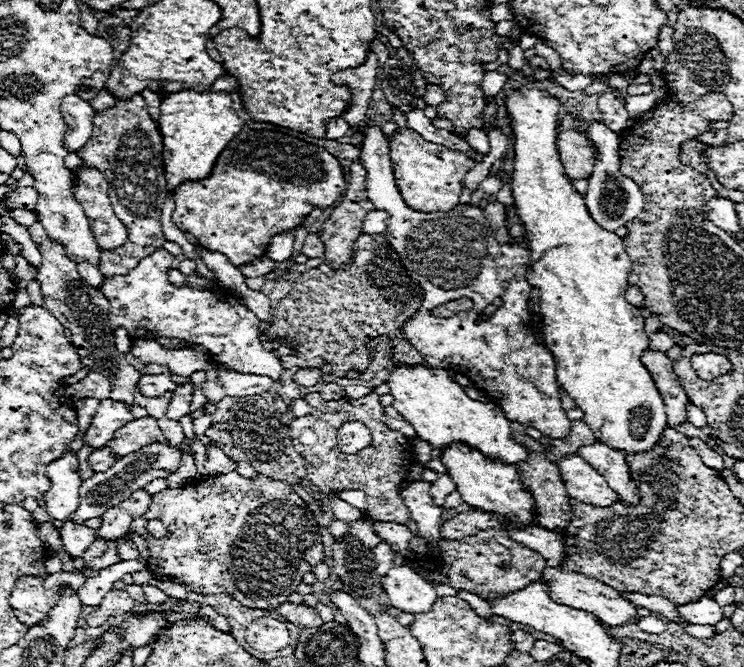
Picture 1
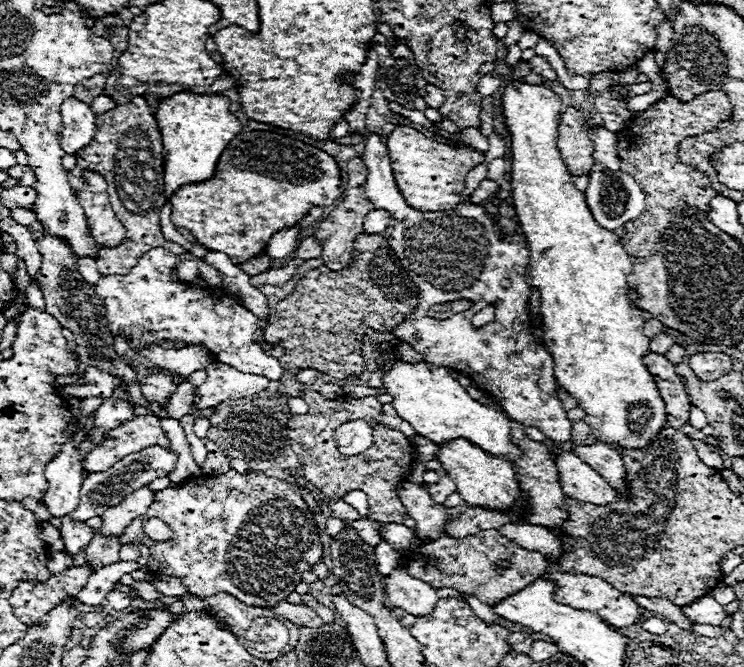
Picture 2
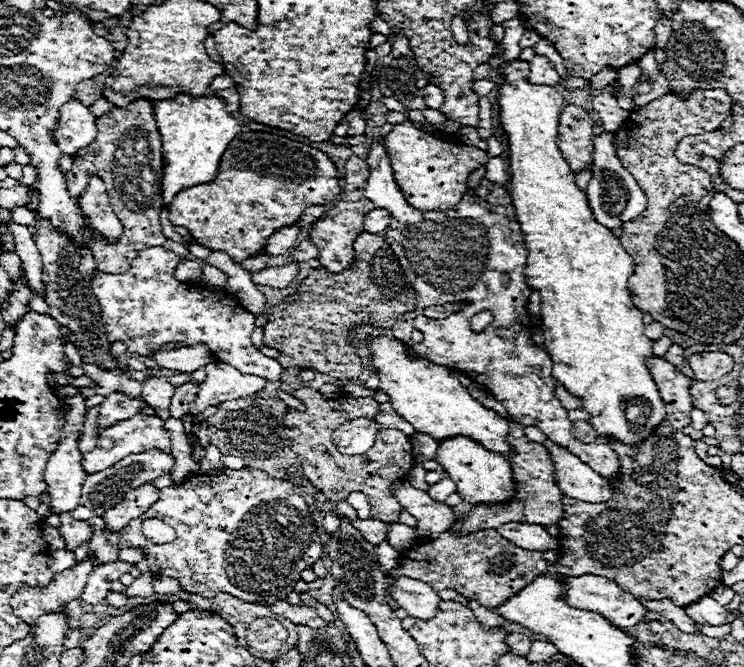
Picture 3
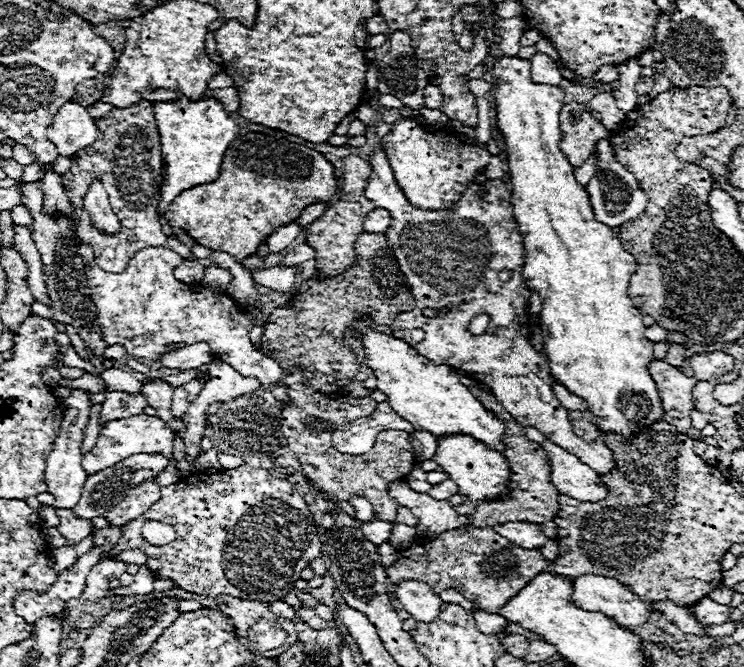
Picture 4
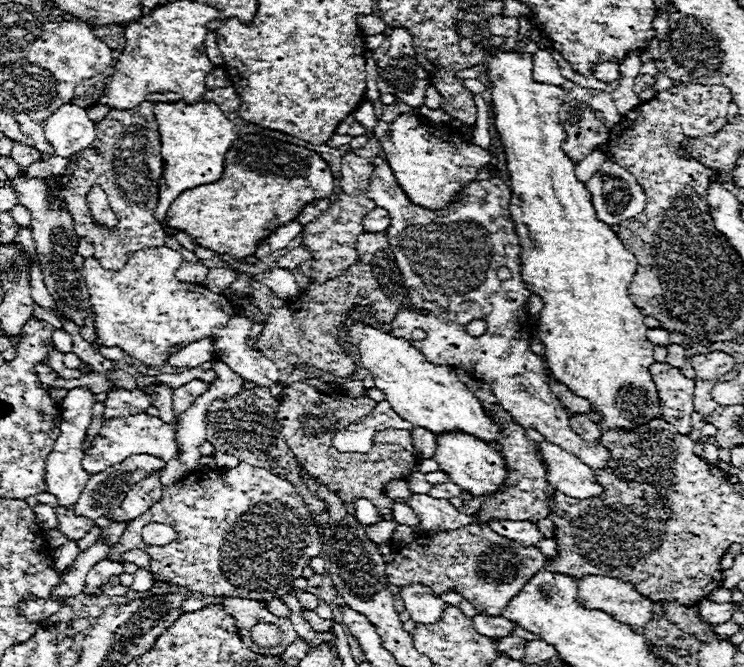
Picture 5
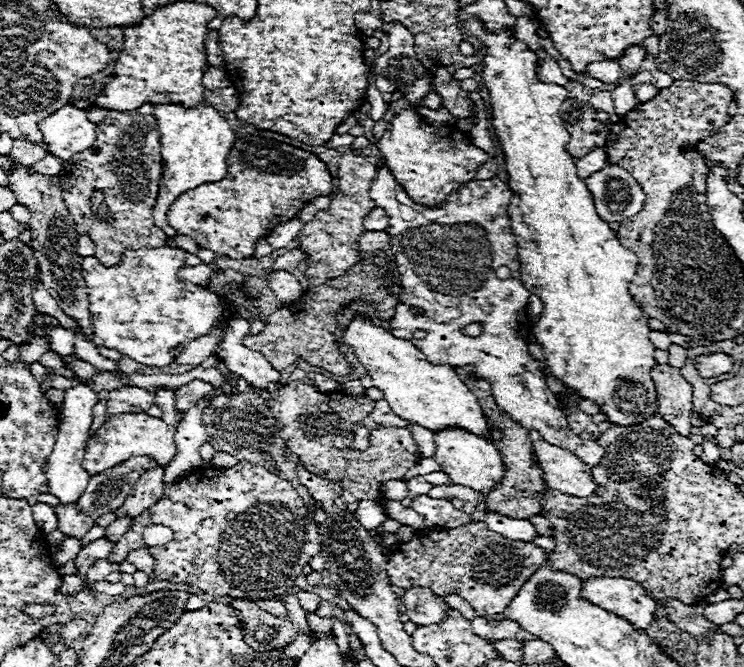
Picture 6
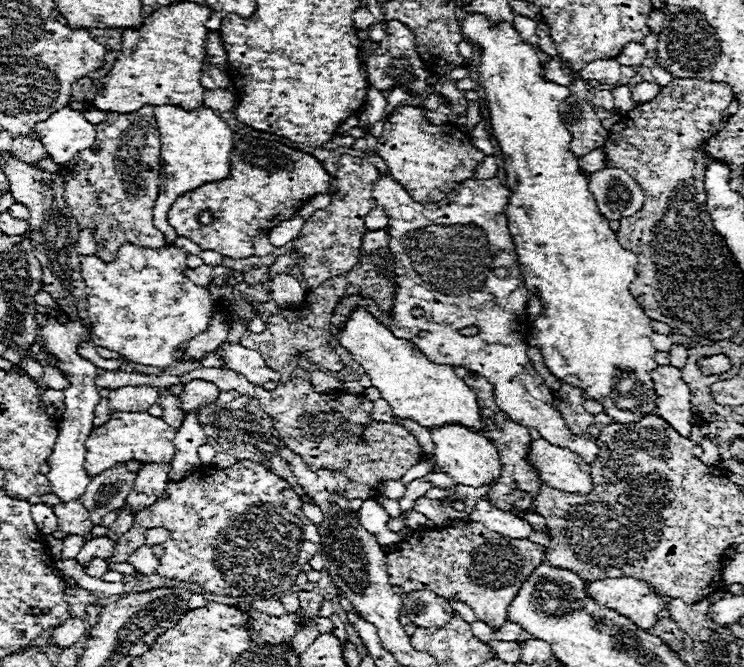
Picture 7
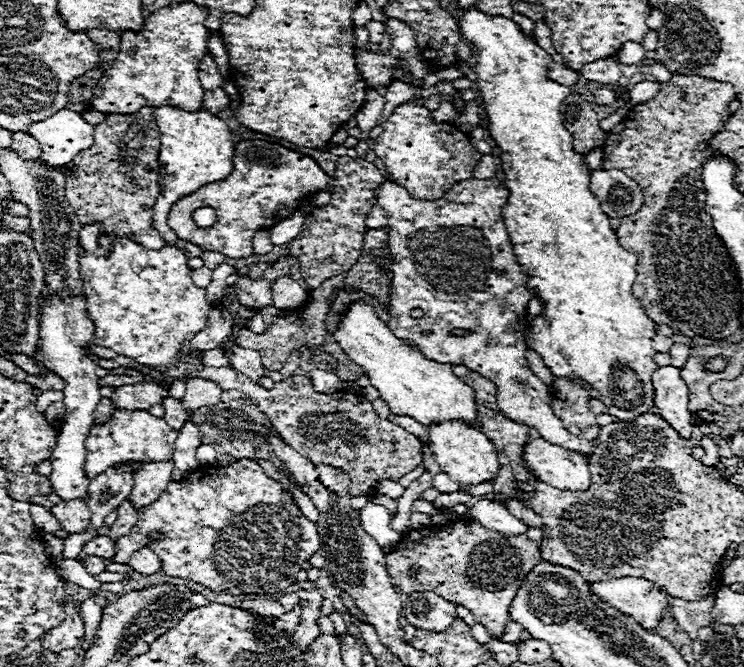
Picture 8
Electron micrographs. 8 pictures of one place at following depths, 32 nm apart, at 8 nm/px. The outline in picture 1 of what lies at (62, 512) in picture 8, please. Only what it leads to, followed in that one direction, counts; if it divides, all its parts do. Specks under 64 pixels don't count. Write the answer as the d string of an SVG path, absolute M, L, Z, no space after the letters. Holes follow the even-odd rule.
M64 520L64 526L60 528L60 536L62 536L64 552L76 558L76 556L82 556L86 548L92 544L92 540L96 538L96 530L84 524L76 524L72 520Z

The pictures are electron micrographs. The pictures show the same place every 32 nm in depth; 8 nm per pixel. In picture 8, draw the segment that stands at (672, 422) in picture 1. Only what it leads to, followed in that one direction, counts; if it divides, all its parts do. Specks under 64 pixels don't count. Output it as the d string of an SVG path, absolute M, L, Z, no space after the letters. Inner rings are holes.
M664 366L654 374L654 412L660 414L680 438L692 436L692 414L688 410L688 386L680 378L680 368Z

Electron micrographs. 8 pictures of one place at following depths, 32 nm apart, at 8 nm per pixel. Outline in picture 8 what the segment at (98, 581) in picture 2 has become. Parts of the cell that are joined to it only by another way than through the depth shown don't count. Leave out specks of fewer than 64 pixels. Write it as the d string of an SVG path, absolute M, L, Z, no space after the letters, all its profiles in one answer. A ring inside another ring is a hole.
M86 556L86 558L82 560L82 564L84 564L84 568L88 570L88 574L92 574L92 576L104 572L104 560L98 558L98 556Z

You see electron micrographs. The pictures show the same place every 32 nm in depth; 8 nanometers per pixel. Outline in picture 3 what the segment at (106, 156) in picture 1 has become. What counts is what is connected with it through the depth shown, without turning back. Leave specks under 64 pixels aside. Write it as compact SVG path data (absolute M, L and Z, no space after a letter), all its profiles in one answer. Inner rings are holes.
M140 100L132 102L132 106L126 108L112 108L108 114L96 118L98 136L92 146L86 146L80 150L80 154L74 154L72 170L66 172L66 186L70 196L78 202L84 194L88 180L92 176L100 176L106 184L110 204L114 208L114 214L120 218L124 232L116 242L110 240L98 240L94 238L94 232L88 224L88 216L84 214L84 230L82 238L88 240L90 248L94 250L96 266L106 274L122 274L130 268L130 262L136 258L140 250L162 246L166 242L166 236L162 234L158 214L162 206L162 194L160 194L160 182L162 182L162 142L160 132L156 126L152 102Z

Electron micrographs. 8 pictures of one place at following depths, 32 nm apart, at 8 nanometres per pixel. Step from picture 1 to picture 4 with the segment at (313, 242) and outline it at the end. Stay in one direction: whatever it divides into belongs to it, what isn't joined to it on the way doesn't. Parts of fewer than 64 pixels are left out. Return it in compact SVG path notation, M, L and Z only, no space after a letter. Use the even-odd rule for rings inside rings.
M300 244L284 256L280 266L298 266L298 264L302 264L306 260L312 260L312 258L314 258L314 250L308 244Z

